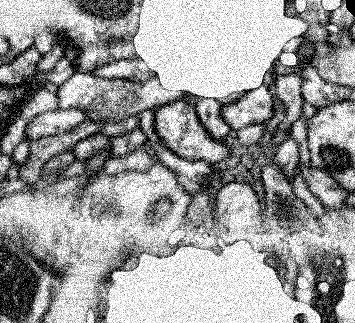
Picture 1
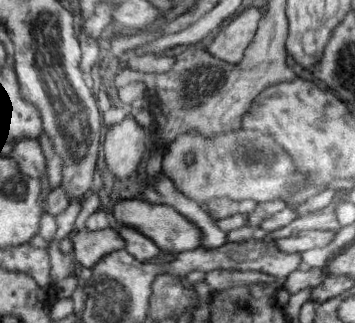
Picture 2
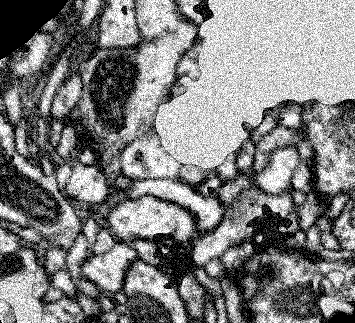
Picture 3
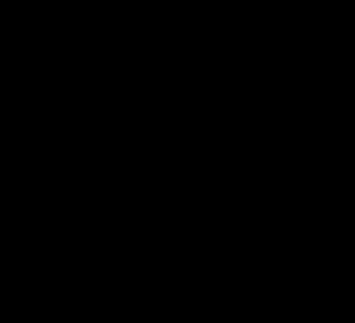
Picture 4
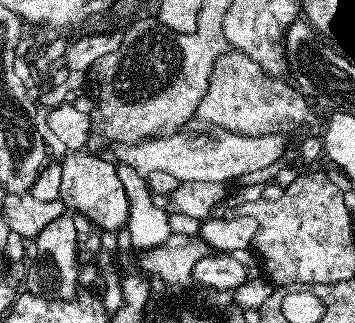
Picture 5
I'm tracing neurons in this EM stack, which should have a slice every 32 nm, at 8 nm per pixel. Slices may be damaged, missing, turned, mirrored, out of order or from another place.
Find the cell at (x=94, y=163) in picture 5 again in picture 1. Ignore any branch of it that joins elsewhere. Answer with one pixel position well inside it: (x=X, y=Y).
(x=178, y=125)

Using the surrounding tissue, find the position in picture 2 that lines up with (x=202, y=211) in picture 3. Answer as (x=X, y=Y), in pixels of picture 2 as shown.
(x=206, y=236)

